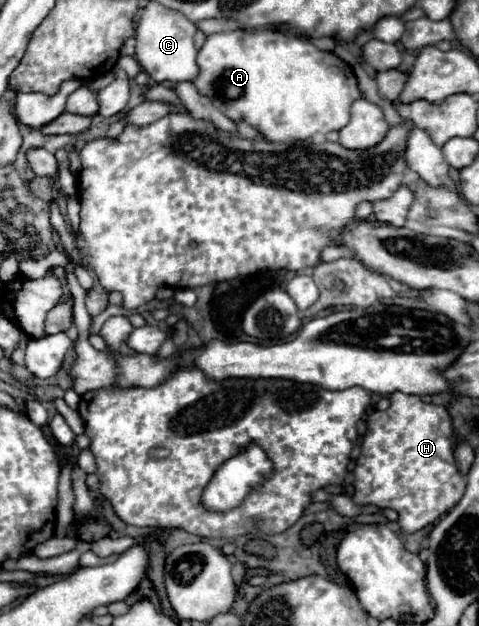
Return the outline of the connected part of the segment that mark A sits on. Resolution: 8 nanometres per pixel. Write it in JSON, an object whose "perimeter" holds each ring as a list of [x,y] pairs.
{"perimeter":[[[238,29],[238,31],[232,31],[232,33],[212,33],[212,35],[206,35],[206,41],[204,41],[202,49],[198,51],[198,65],[200,65],[200,75],[194,81],[194,85],[198,87],[198,91],[202,91],[204,95],[210,95],[212,103],[226,117],[230,117],[232,121],[240,121],[240,119],[246,121],[264,139],[270,139],[270,141],[288,141],[288,139],[296,141],[296,139],[308,139],[314,133],[340,131],[348,123],[348,119],[350,119],[350,107],[352,107],[352,103],[362,97],[362,93],[358,89],[358,81],[354,77],[354,71],[352,71],[352,67],[346,61],[342,61],[340,57],[336,57],[330,51],[320,51],[318,47],[314,47],[312,43],[308,43],[304,39],[298,39],[298,37],[292,37],[292,35],[286,35],[286,33],[278,33],[278,31],[268,31],[268,29],[256,29],[256,33],[246,33],[246,29]]]}

